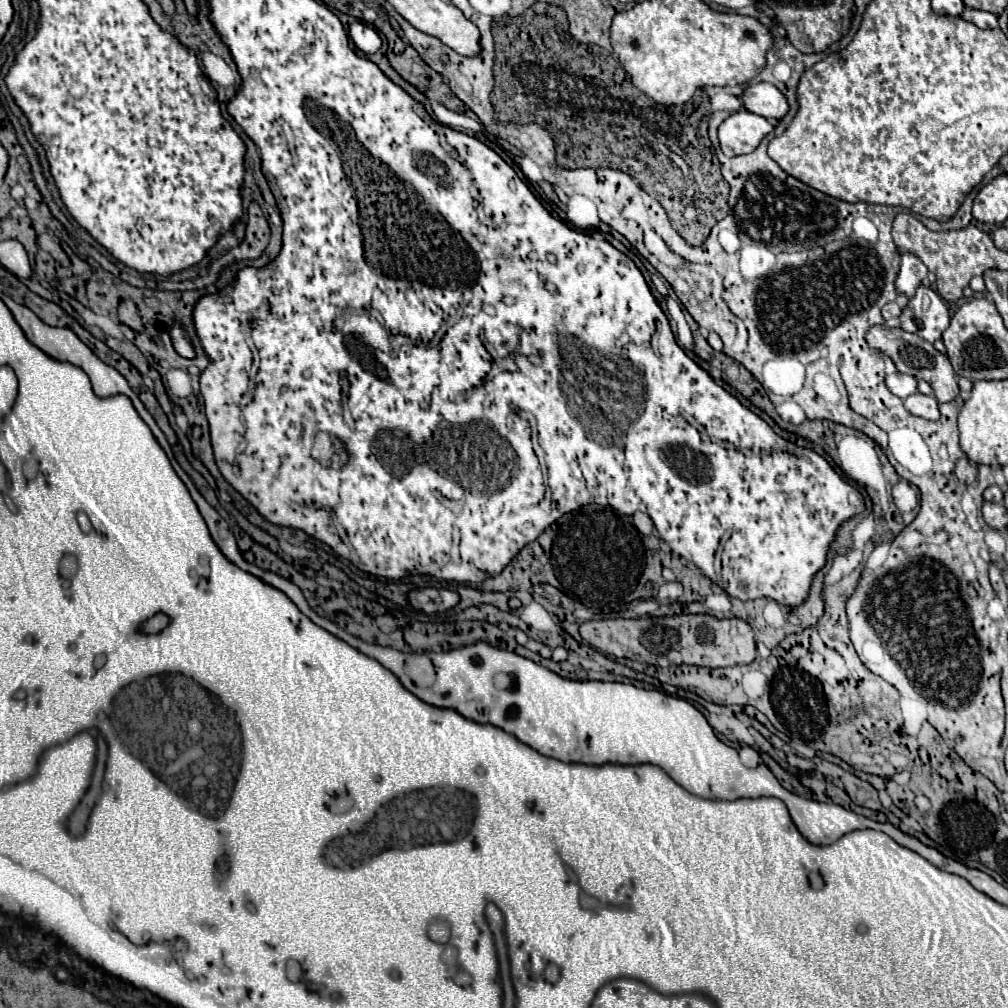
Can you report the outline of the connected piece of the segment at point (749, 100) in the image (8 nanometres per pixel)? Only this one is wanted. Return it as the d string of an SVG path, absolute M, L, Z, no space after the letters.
M748 83L738 99L746 111L766 119L782 119L788 113L786 97L772 83Z

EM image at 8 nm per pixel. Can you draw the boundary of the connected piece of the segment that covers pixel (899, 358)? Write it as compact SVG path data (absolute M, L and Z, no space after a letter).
M880 325L872 327L866 333L866 341L874 349L882 349L896 363L896 369L900 373L908 373L908 375L914 375L918 379L928 381L934 389L934 397L938 399L938 403L948 403L958 395L958 375L954 373L948 357L944 353L936 351L932 343L928 343L928 341L924 341L924 339L916 337L914 333L908 333L904 329L888 329L888 327L880 327Z

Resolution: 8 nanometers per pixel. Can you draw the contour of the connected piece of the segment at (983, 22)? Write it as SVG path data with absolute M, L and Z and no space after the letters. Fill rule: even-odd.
M964 9L962 19L968 23L974 23L980 29L996 29L998 27L998 17L988 13L988 11L976 11L976 9Z

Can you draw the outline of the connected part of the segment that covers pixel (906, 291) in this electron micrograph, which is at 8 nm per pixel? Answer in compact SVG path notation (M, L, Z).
M904 253L900 261L900 271L896 277L896 291L906 297L914 297L918 285L922 285L926 275L928 275L926 265L918 257Z

